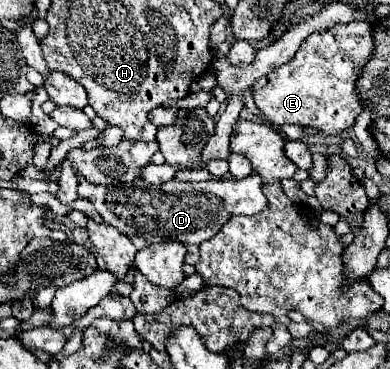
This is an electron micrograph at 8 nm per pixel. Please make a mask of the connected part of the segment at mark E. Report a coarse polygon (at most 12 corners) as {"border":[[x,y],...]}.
{"border":[[372,24],[310,34],[254,92],[276,126],[338,134],[362,112]]}

